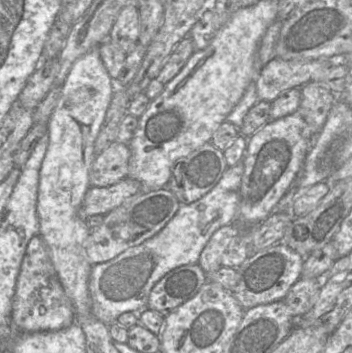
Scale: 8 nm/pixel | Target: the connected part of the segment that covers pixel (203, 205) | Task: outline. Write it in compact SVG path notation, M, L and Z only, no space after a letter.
M243 159L225 170L218 183L203 197L190 204L180 204L172 219L153 237L140 245L131 247L110 261L92 266L89 277L91 312L95 318L110 325L125 312L139 313L147 308L149 294L153 286L167 273L184 265L197 264L200 254L214 234L222 226L230 224L239 217L240 187L244 171Z

